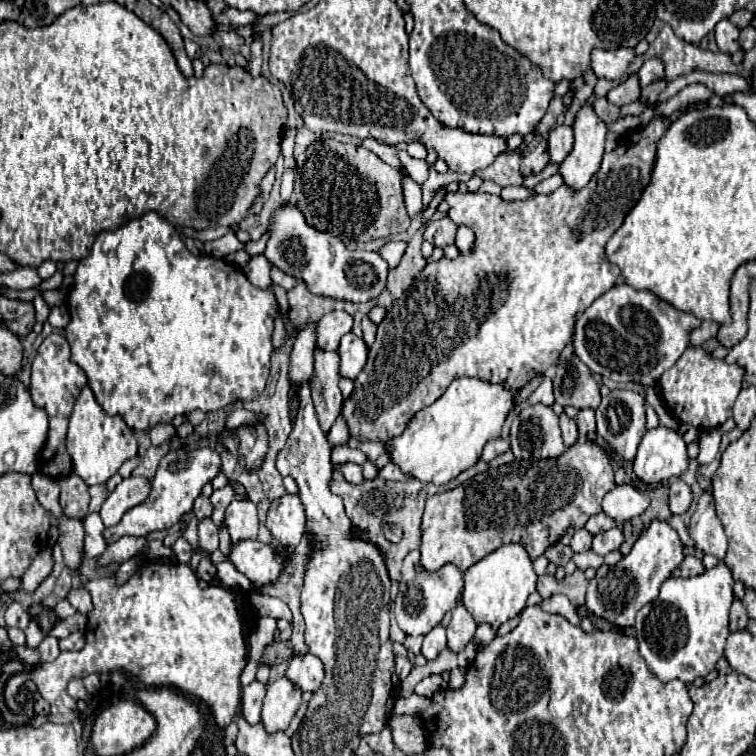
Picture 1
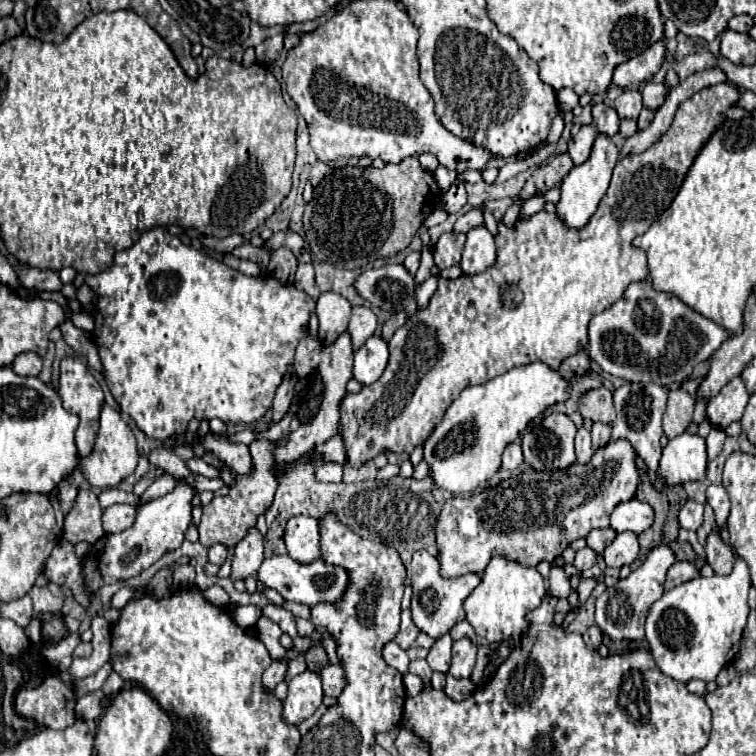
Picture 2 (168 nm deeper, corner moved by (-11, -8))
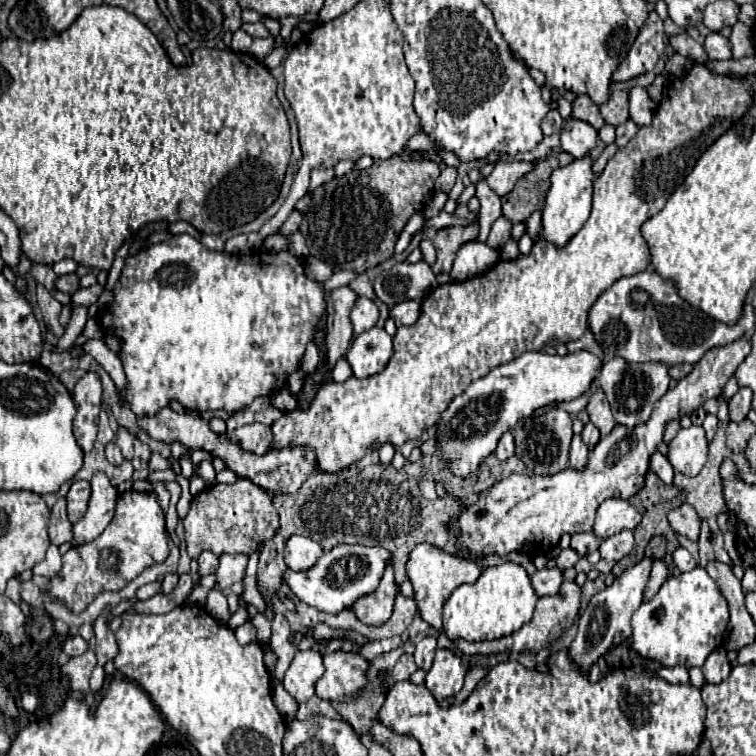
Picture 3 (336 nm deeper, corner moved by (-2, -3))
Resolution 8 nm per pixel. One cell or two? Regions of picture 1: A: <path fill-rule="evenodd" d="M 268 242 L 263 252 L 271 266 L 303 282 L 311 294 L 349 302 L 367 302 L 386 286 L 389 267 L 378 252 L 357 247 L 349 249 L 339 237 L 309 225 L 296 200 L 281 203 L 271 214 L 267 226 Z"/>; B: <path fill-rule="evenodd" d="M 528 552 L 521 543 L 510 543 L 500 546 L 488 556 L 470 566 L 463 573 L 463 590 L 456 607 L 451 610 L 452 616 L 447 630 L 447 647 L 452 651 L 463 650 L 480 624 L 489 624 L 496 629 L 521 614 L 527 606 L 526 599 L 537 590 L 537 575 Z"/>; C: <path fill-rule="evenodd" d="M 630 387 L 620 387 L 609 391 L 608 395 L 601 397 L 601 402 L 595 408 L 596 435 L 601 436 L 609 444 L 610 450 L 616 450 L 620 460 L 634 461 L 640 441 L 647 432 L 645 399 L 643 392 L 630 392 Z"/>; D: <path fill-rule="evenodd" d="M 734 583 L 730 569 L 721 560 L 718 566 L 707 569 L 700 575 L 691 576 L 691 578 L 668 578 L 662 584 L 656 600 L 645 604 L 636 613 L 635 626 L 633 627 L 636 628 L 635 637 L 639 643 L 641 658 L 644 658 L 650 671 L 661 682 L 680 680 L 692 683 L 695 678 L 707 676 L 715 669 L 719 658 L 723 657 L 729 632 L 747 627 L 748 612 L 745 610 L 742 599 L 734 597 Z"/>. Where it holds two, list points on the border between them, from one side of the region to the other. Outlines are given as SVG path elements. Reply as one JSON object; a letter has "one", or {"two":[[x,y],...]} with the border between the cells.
{"A":"one","B":{"two":[[460,599],[465,609],[478,624]]},"C":"one","D":{"two":[[734,597],[728,610],[728,628],[730,630]]}}

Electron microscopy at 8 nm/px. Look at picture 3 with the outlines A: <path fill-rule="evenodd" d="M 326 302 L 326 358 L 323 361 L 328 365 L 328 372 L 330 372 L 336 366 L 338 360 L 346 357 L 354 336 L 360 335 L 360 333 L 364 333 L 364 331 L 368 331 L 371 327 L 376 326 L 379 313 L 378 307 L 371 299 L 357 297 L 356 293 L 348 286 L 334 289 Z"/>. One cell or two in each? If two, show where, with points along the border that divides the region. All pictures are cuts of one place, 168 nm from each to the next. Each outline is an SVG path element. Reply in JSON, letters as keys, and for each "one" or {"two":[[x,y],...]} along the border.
{"A":{"two":[[357,297],[348,315],[354,335]]}}

